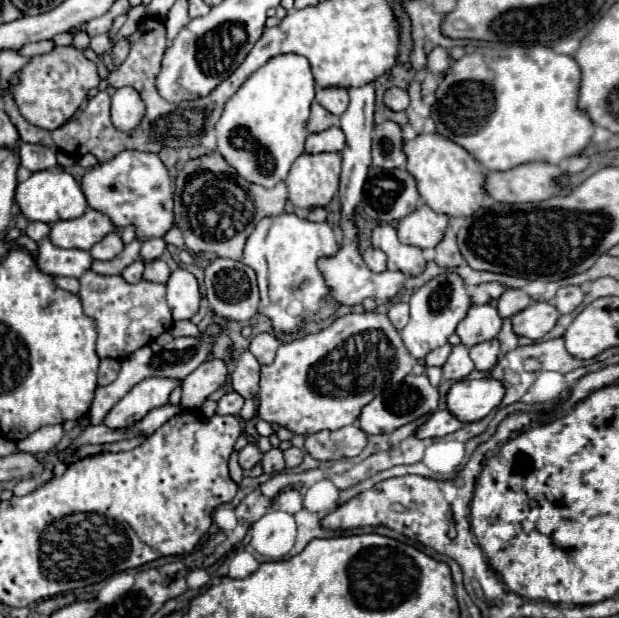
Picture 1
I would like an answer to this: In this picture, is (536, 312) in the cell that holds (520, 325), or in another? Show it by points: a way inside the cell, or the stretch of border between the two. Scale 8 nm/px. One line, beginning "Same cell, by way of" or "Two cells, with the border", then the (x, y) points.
Same cell, by way of (531, 323)

